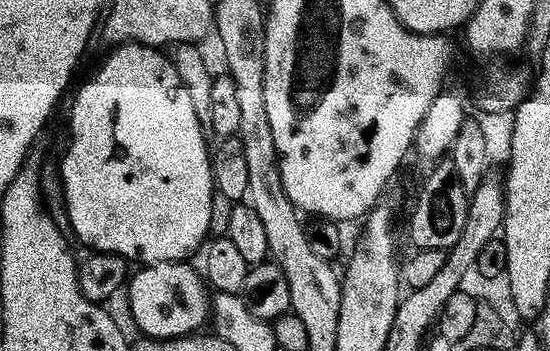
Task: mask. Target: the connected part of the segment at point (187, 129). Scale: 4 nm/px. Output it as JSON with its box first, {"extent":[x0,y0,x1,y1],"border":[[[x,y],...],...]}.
{"extent":[67,44,215,264],"border":[[[122,44],[114,46],[108,51],[110,54],[100,59],[97,71],[93,78],[93,82],[89,82],[89,86],[85,86],[85,90],[81,90],[81,93],[77,96],[76,101],[79,103],[79,109],[75,112],[75,132],[72,137],[77,142],[77,166],[81,171],[75,174],[75,180],[77,176],[77,199],[72,199],[71,205],[67,210],[67,222],[73,225],[73,234],[82,242],[85,246],[90,246],[88,249],[93,252],[100,252],[102,254],[117,254],[120,258],[128,260],[133,264],[152,264],[155,262],[179,262],[182,260],[192,259],[192,254],[202,249],[203,243],[210,237],[210,226],[213,222],[213,197],[215,195],[215,185],[213,180],[213,164],[211,161],[211,146],[205,143],[205,134],[203,131],[203,124],[199,120],[199,116],[195,116],[195,107],[191,105],[191,95],[188,94],[187,88],[183,88],[183,80],[179,80],[179,72],[175,72],[173,67],[173,59],[168,53],[162,52],[155,46],[142,46],[140,44]]]}

